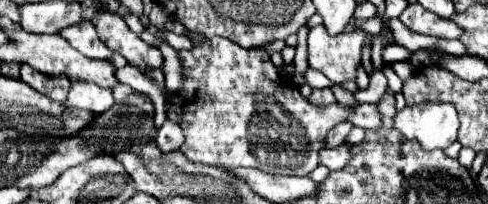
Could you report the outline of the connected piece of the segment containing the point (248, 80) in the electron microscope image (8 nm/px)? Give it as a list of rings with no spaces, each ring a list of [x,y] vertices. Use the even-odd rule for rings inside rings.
[[[211,37],[211,39],[205,39],[203,43],[193,43],[193,49],[191,51],[181,51],[179,53],[181,61],[183,61],[183,77],[185,77],[185,85],[183,89],[179,91],[179,97],[183,97],[185,101],[181,101],[181,105],[175,105],[175,103],[169,103],[165,105],[167,107],[167,117],[171,121],[179,121],[181,127],[183,127],[183,133],[187,137],[187,141],[183,143],[181,147],[181,153],[185,153],[191,161],[197,161],[197,163],[207,163],[207,165],[217,165],[217,167],[227,167],[227,169],[235,169],[235,167],[255,167],[255,169],[261,169],[261,171],[267,171],[271,175],[309,175],[317,165],[319,165],[319,151],[325,147],[325,137],[327,133],[341,121],[347,121],[349,113],[353,111],[351,105],[339,105],[339,103],[333,103],[333,105],[313,105],[309,99],[305,99],[297,87],[291,85],[289,79],[281,77],[277,71],[277,67],[271,63],[267,51],[261,51],[261,49],[243,49],[239,47],[237,43],[225,39],[225,37]]]

